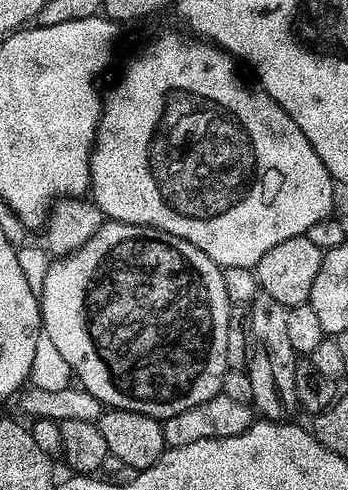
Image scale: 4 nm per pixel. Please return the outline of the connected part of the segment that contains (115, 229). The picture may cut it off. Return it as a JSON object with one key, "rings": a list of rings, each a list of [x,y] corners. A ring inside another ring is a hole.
{"rings":[[[106,220],[71,255],[62,256],[50,264],[43,279],[43,287],[39,291],[44,336],[49,337],[51,343],[55,343],[56,349],[63,354],[63,359],[67,359],[80,388],[95,395],[102,406],[139,411],[158,419],[179,415],[179,411],[187,411],[187,407],[199,407],[199,403],[207,403],[207,399],[218,396],[227,372],[227,327],[231,306],[227,299],[227,287],[223,287],[221,271],[222,266],[216,265],[207,254],[199,251],[199,247],[187,243],[187,239],[179,239],[179,235],[171,235],[167,231],[159,231],[146,225]]]}

